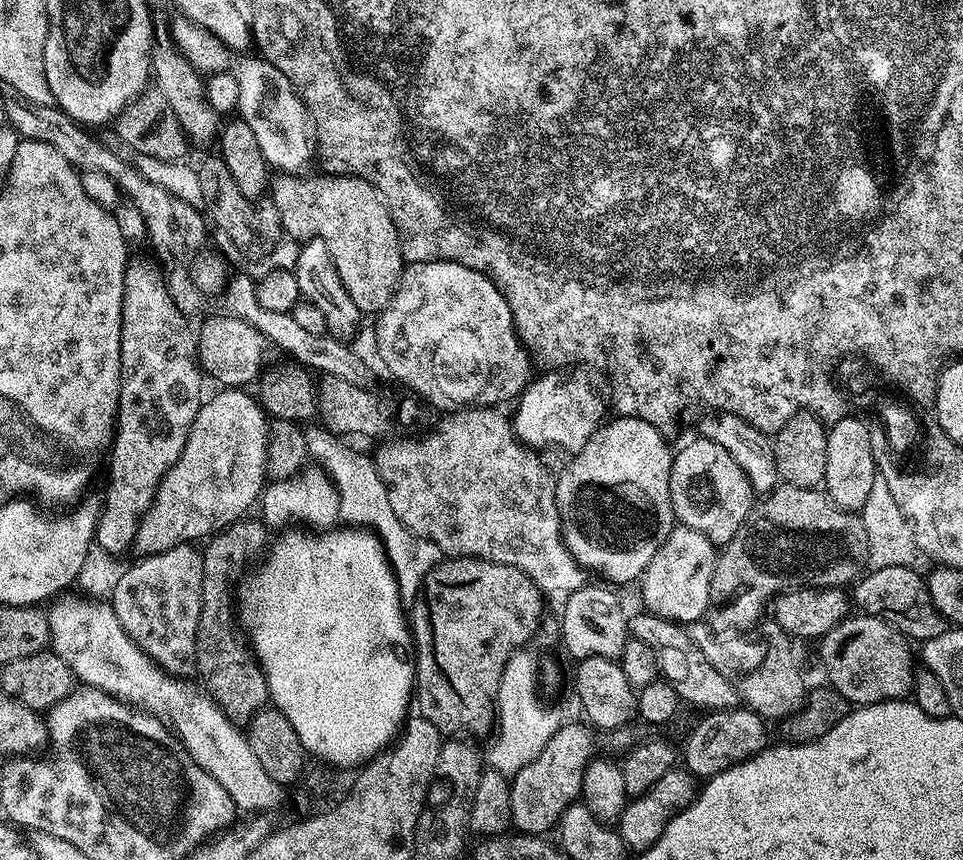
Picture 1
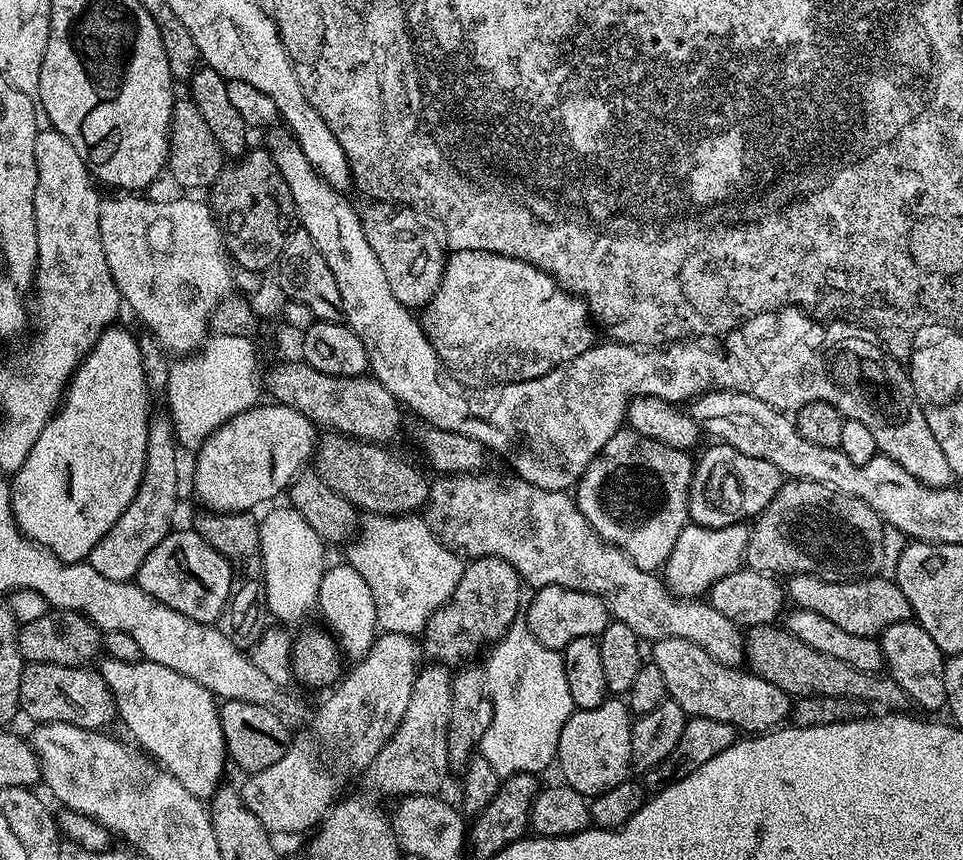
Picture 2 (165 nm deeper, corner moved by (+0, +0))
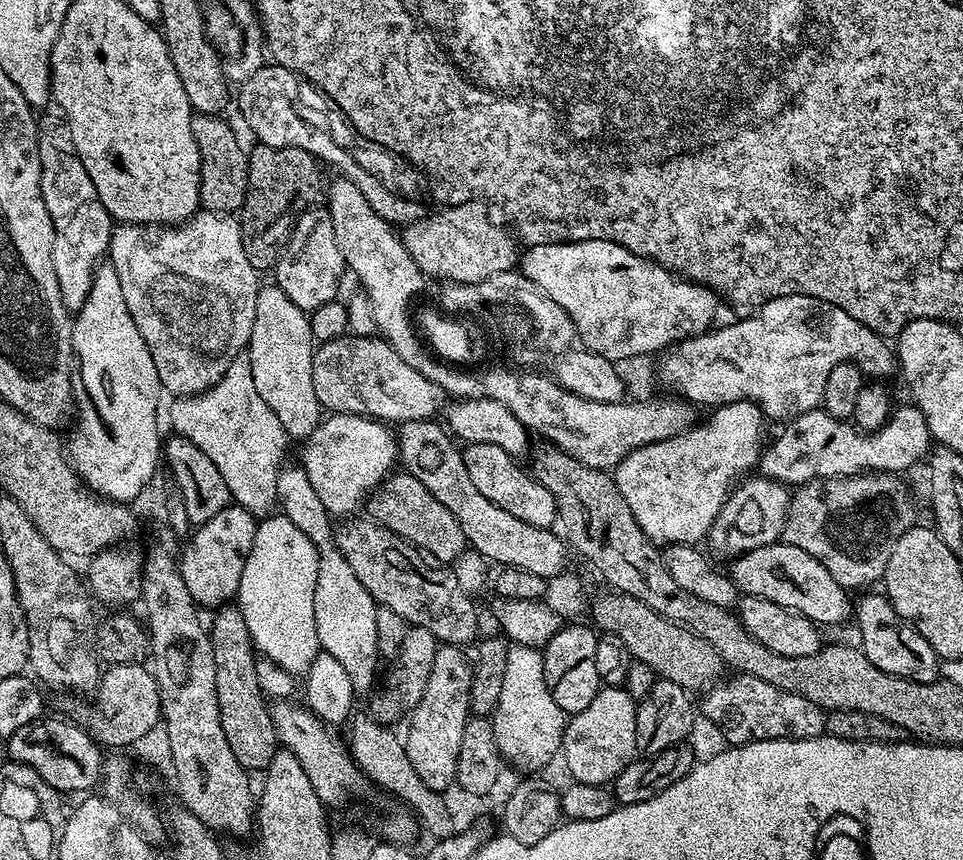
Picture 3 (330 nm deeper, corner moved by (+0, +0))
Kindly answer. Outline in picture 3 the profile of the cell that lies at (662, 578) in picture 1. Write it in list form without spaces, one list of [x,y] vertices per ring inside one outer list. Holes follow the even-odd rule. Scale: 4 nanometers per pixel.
[[[761,476],[753,478],[745,479],[739,486],[733,487],[706,537],[706,544],[720,554],[728,554],[730,558],[767,544],[775,544],[784,534],[790,501],[789,489],[776,480],[767,480]]]

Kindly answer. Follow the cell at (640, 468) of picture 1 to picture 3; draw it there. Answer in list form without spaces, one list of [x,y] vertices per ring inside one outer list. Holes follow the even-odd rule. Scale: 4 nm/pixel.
[[[739,400],[719,405],[713,412],[716,413],[705,424],[697,423],[689,432],[626,454],[614,469],[616,485],[622,498],[626,498],[626,506],[630,506],[630,514],[634,514],[634,522],[642,526],[642,534],[657,546],[699,545],[734,485],[748,474],[743,472],[751,468],[753,471],[760,463],[766,444],[766,417],[760,405]]]

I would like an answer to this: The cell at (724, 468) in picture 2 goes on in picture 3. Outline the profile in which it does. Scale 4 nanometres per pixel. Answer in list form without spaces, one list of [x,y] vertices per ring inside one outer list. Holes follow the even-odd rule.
[[[915,404],[897,407],[877,432],[861,432],[855,424],[834,418],[823,407],[810,410],[787,421],[776,441],[763,449],[758,465],[761,477],[785,486],[808,484],[811,480],[829,480],[831,476],[857,474],[904,474],[930,452],[926,418]]]

